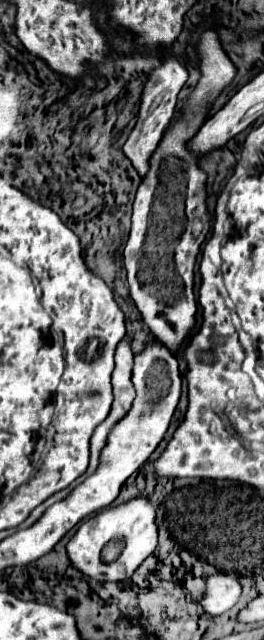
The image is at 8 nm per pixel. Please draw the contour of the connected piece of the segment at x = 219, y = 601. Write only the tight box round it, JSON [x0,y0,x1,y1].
[203,576,241,616]

